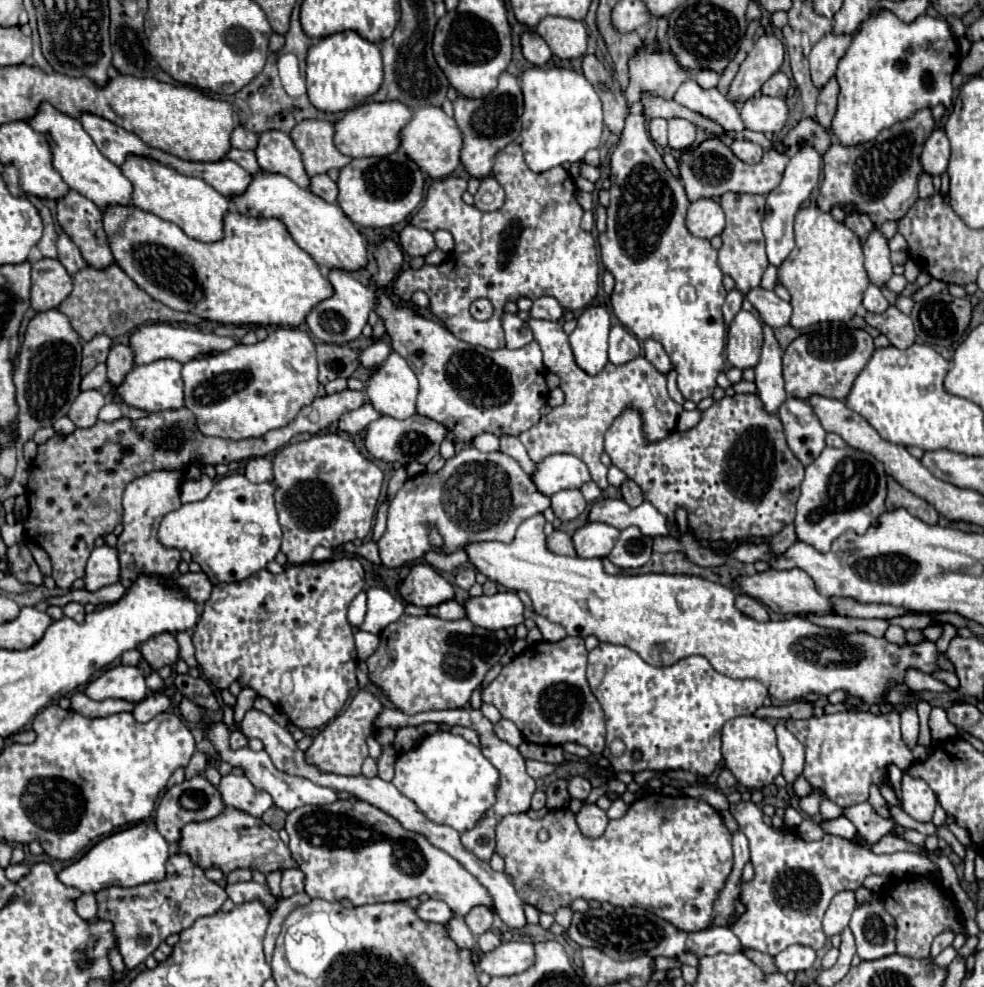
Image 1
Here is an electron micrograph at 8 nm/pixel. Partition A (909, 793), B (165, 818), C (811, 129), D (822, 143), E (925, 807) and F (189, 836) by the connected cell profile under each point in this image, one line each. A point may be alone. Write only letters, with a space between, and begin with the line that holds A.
A E
B
C D
F

